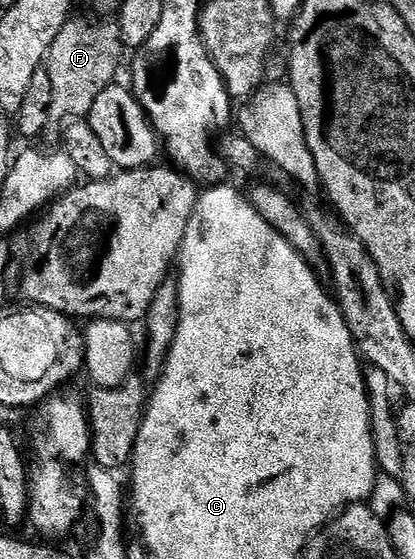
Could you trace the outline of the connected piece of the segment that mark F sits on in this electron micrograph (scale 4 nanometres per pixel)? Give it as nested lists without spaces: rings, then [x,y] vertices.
[[[72,16],[60,28],[52,48],[46,55],[44,68],[49,71],[52,80],[51,119],[66,118],[76,120],[89,115],[96,96],[104,92],[115,81],[118,65],[122,62],[122,29],[117,21],[106,18],[78,18]]]

